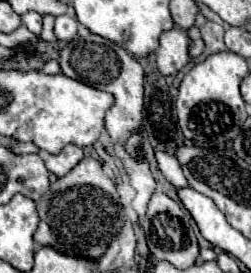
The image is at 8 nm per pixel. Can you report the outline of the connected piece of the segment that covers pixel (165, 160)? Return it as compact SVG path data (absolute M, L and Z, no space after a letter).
M156 151L155 158L157 158L157 164L159 164L159 170L163 172L163 176L173 184L173 186L187 186L187 180L181 172L181 166L177 162L177 158L173 154L167 154L167 152Z

